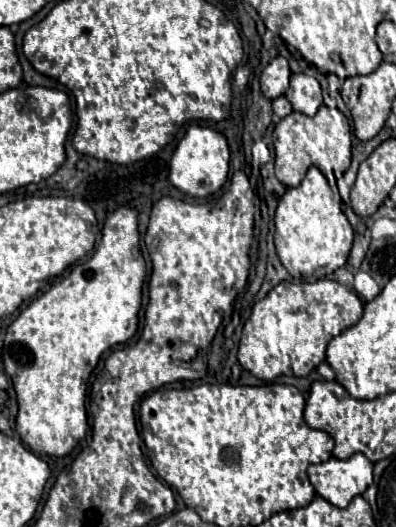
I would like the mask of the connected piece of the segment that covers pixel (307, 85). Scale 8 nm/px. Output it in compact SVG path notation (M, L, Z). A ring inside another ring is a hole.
M292 74L290 88L284 96L290 100L296 112L302 112L306 116L314 116L322 106L320 84L314 76L308 76L308 74Z

